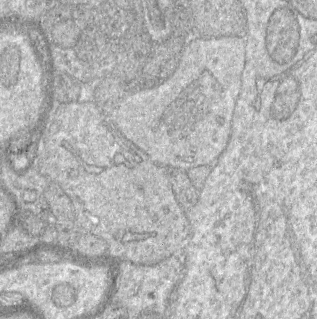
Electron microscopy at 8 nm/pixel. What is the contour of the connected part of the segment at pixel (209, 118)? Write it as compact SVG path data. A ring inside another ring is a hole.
M243 36L196 37L184 47L179 64L169 78L152 88L126 86L126 93L113 115L108 117L128 140L159 166L188 171L197 166L208 165L212 169L230 138L233 110L241 91L244 65Z

